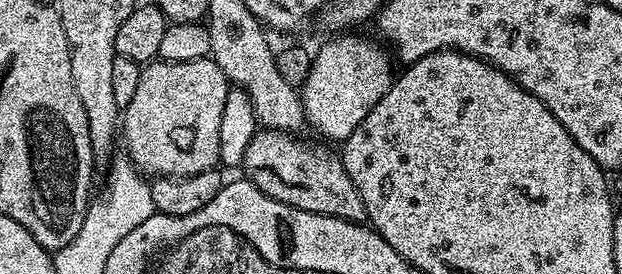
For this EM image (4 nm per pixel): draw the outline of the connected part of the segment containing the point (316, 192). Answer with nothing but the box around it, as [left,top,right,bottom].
[241,129,366,221]

